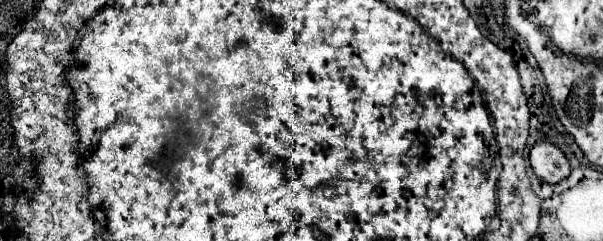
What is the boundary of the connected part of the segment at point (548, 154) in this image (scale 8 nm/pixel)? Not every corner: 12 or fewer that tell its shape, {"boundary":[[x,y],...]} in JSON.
{"boundary":[[549,142],[531,148],[531,168],[547,184],[571,172],[565,154]]}

